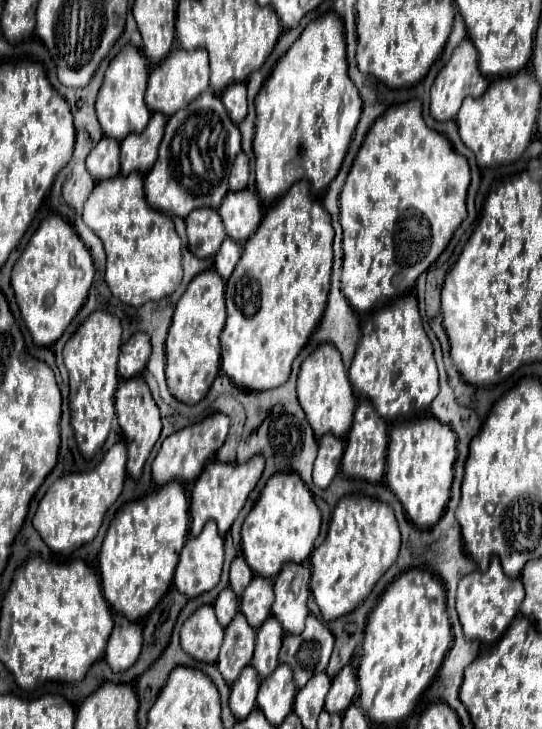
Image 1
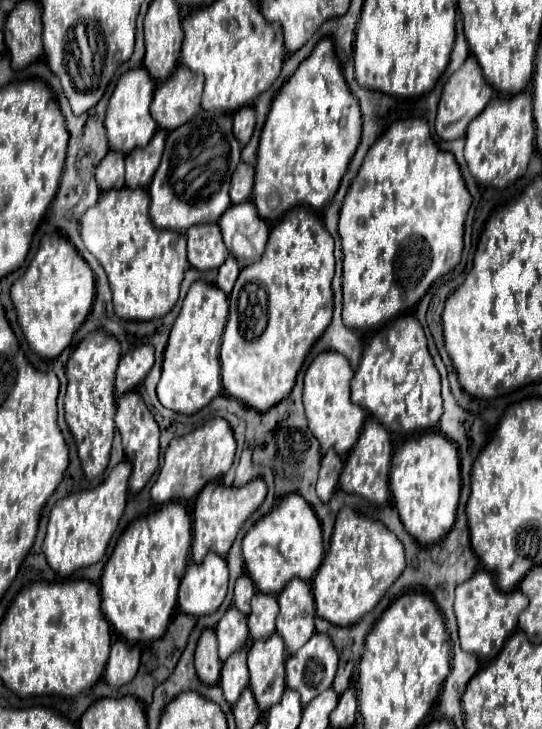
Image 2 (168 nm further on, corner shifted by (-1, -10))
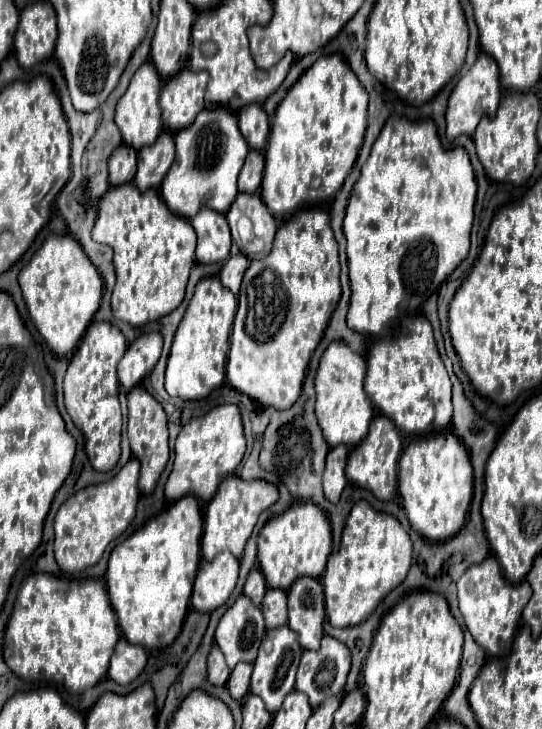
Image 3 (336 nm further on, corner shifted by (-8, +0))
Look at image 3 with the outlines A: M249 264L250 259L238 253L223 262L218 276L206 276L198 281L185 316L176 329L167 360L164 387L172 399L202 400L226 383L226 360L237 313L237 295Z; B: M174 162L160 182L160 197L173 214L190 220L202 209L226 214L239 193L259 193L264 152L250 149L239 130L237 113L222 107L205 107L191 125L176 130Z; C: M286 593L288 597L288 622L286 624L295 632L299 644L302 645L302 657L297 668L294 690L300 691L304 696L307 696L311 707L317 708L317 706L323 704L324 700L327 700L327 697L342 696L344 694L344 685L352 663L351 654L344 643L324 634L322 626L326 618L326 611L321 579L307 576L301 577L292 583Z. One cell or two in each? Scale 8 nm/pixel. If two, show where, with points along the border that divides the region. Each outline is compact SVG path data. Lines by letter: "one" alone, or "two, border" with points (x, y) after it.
A: two, border (218, 276), (220, 282), (236, 295)
B: two, border (250, 149), (238, 172), (237, 189), (240, 192)
C: two, border (324, 634), (317, 648), (302, 650)

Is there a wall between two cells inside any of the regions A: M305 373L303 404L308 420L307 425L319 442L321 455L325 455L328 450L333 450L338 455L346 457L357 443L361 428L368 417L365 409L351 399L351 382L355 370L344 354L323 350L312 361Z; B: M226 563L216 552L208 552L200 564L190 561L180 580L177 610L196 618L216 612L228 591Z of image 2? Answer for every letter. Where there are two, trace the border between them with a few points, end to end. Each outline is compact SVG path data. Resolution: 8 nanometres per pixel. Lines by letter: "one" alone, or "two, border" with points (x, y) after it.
A: one
B: one

